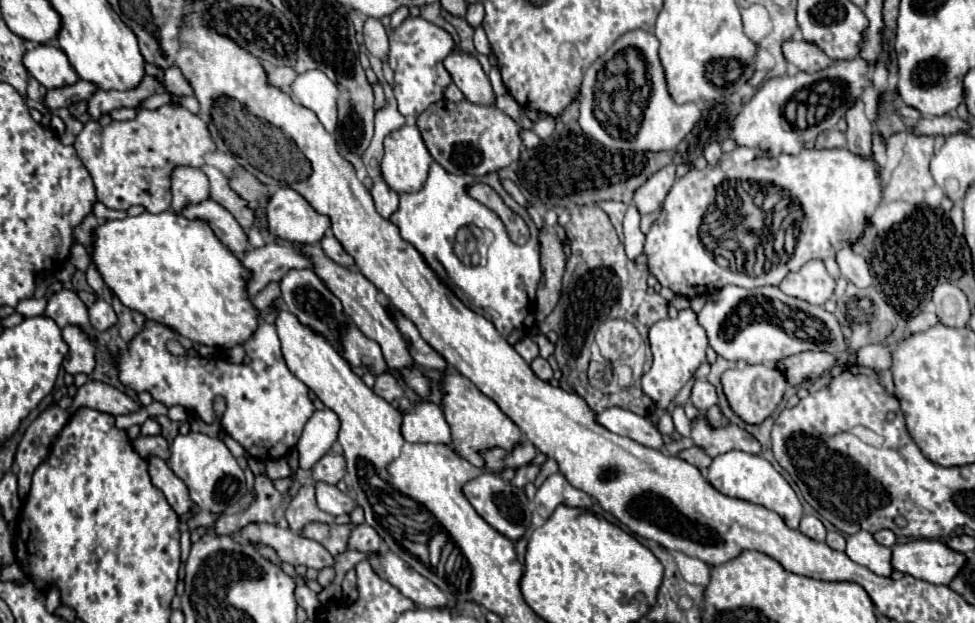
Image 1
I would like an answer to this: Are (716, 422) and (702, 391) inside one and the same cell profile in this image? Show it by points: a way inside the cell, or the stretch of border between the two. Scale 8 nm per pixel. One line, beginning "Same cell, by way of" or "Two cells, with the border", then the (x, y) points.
Two cells, with the border (703, 413), (703, 411), (708, 411), (712, 406), (718, 405)

